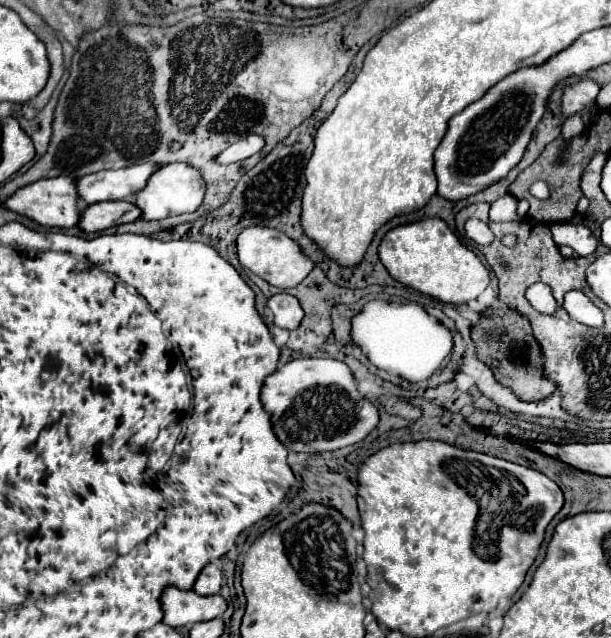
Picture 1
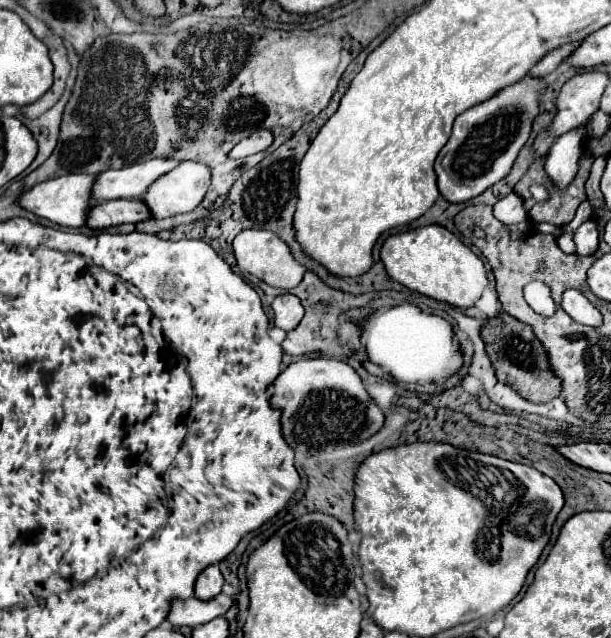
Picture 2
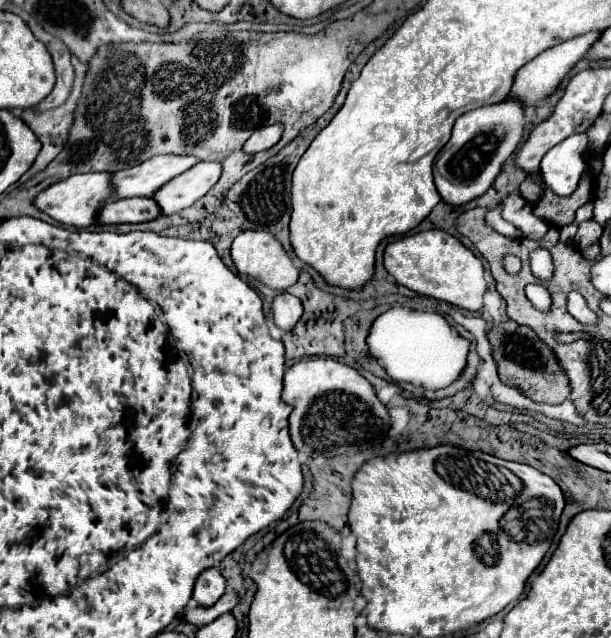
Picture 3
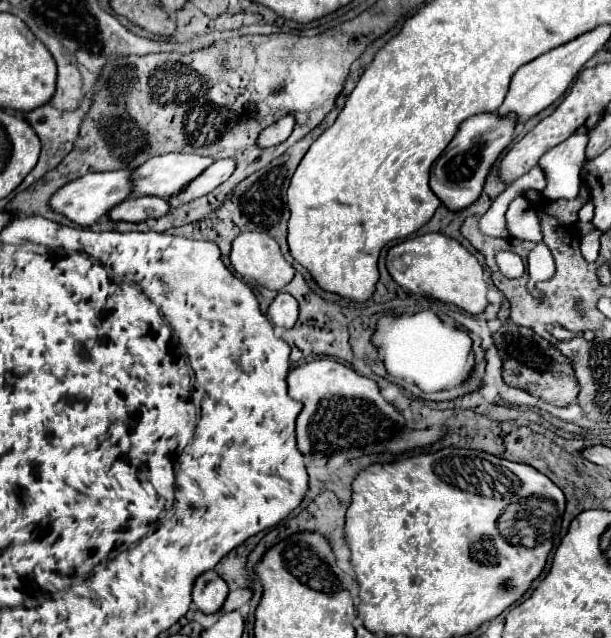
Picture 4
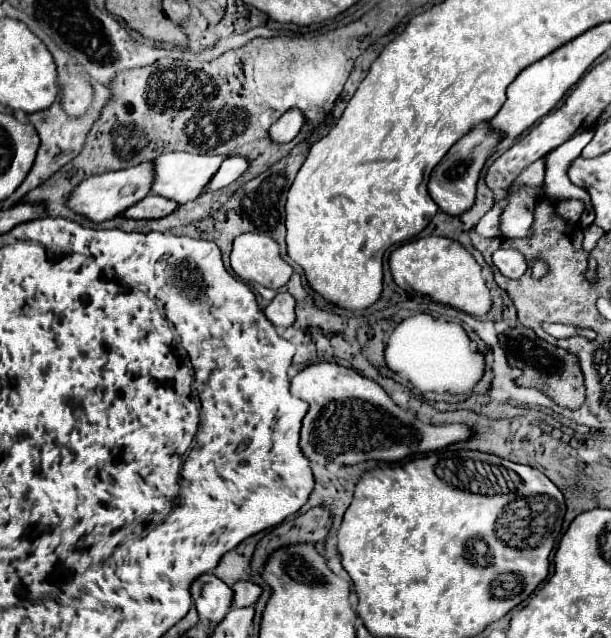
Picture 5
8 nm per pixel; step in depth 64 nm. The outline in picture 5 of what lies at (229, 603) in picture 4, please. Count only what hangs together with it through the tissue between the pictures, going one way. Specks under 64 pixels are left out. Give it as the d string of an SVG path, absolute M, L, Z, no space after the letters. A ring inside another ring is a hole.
M238 582L234 586L234 600L232 600L232 608L244 608L244 606L252 606L260 596L260 586L252 584L252 582Z

